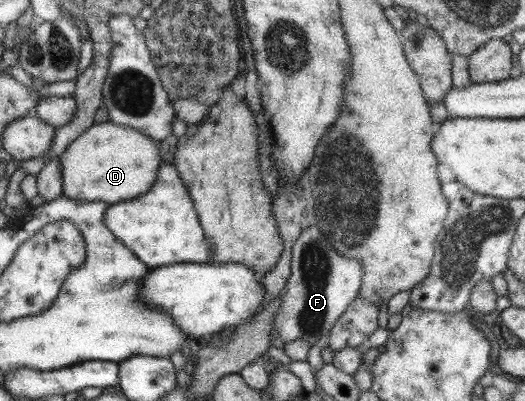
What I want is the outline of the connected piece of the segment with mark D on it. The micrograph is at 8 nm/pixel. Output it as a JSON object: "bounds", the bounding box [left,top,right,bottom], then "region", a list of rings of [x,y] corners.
{"bounds":[61,121,162,205],"region":[[[111,121],[95,123],[61,155],[63,197],[78,202],[103,201],[113,205],[145,196],[157,180],[162,165],[160,147],[153,138],[135,128]]]}

